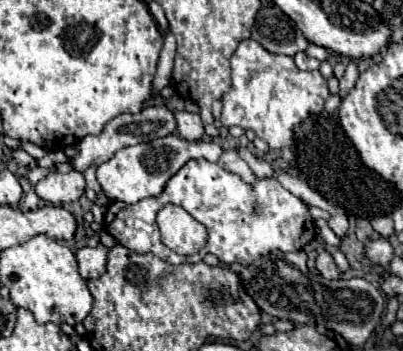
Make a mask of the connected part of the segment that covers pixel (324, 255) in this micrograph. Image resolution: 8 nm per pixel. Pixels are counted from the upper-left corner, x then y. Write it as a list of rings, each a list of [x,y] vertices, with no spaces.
[[[318,248],[318,256],[316,256],[316,268],[318,272],[326,278],[326,280],[334,280],[340,278],[340,270],[332,260],[332,254],[326,248]]]

